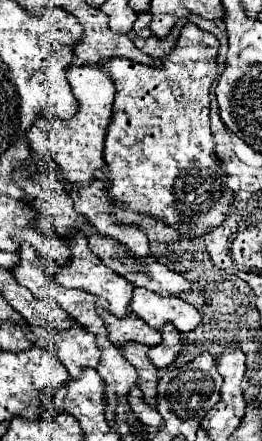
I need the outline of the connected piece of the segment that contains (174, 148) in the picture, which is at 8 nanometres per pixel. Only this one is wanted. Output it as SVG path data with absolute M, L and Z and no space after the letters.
M186 24L178 46L158 62L158 68L126 58L112 58L100 66L116 84L114 114L104 148L112 178L110 196L116 204L162 220L184 238L200 238L218 228L234 202L224 174L216 166L220 158L208 118L210 88L218 78L216 56L216 36Z

